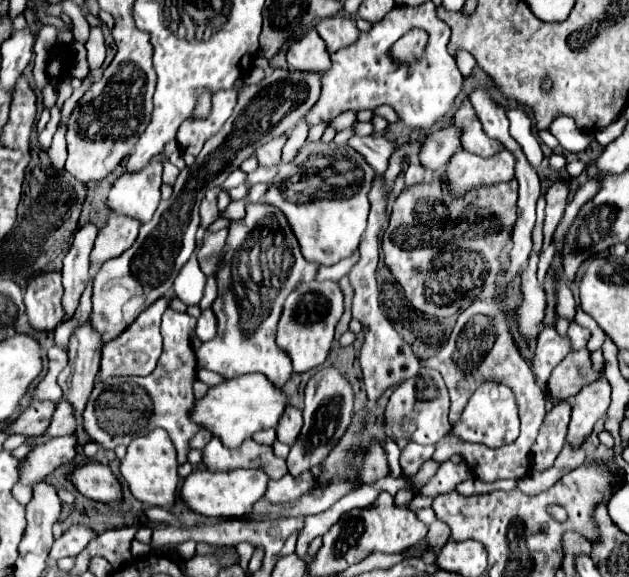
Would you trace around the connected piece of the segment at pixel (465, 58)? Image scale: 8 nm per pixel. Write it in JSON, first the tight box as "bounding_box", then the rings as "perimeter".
{"bounding_box":[457,52,475,78],"perimeter":[[[459,52],[457,54],[457,66],[459,66],[459,70],[461,70],[461,74],[465,76],[465,78],[469,78],[469,76],[473,76],[473,70],[475,70],[475,58],[469,54],[469,52]]]}

